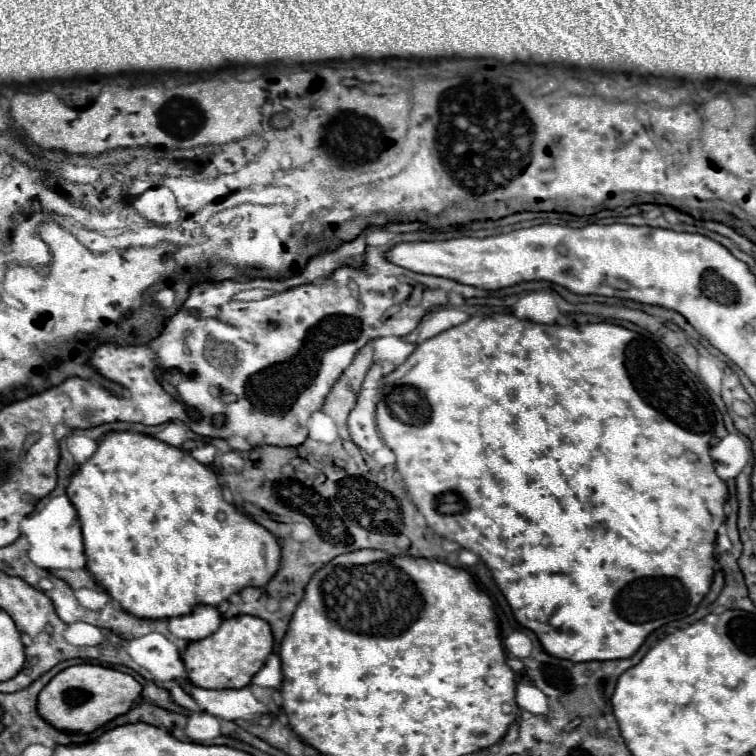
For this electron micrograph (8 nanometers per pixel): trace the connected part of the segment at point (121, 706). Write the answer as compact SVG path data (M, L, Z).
M75 664L61 670L37 696L37 712L61 732L89 734L115 716L125 714L141 696L141 684L119 670L99 664Z

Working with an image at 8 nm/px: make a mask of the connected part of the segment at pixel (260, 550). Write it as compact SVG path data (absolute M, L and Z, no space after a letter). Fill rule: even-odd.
M111 432L111 434L107 434L101 440L97 452L85 464L81 464L79 470L71 476L71 482L67 486L67 496L77 510L77 518L79 518L81 532L83 532L83 546L85 546L85 558L87 558L89 572L103 586L103 590L115 602L121 604L123 610L127 610L129 614L133 614L137 618L161 620L161 618L171 618L171 616L183 616L183 614L191 612L191 608L195 608L195 604L219 606L225 600L229 600L229 596L233 596L235 592L241 592L247 586L267 584L267 580L271 580L271 576L275 576L275 572L279 570L281 548L279 548L277 538L269 530L265 530L263 526L253 522L247 514L237 510L233 504L225 502L215 472L209 466L199 464L189 452L175 448L171 444L165 444L161 440L155 440L151 436L145 436L139 432Z

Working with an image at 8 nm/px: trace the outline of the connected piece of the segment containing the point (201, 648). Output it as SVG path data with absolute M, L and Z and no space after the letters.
M235 616L225 618L215 634L191 642L183 652L183 664L189 680L199 688L243 688L263 668L271 650L271 628L263 620L257 616Z

